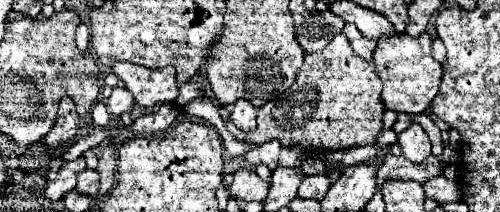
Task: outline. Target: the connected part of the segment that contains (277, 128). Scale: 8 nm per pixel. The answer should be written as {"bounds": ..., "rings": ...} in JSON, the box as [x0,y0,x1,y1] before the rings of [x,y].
{"bounds":[252,33,384,153],"rings":[[[344,33],[334,35],[334,39],[316,53],[304,55],[304,65],[300,67],[294,85],[282,93],[282,97],[268,101],[258,109],[258,127],[252,131],[252,143],[264,143],[268,139],[278,139],[282,147],[302,147],[312,153],[326,153],[338,149],[350,149],[356,145],[372,145],[382,129],[384,105],[380,101],[382,83],[376,73],[374,63],[360,59]]]}

